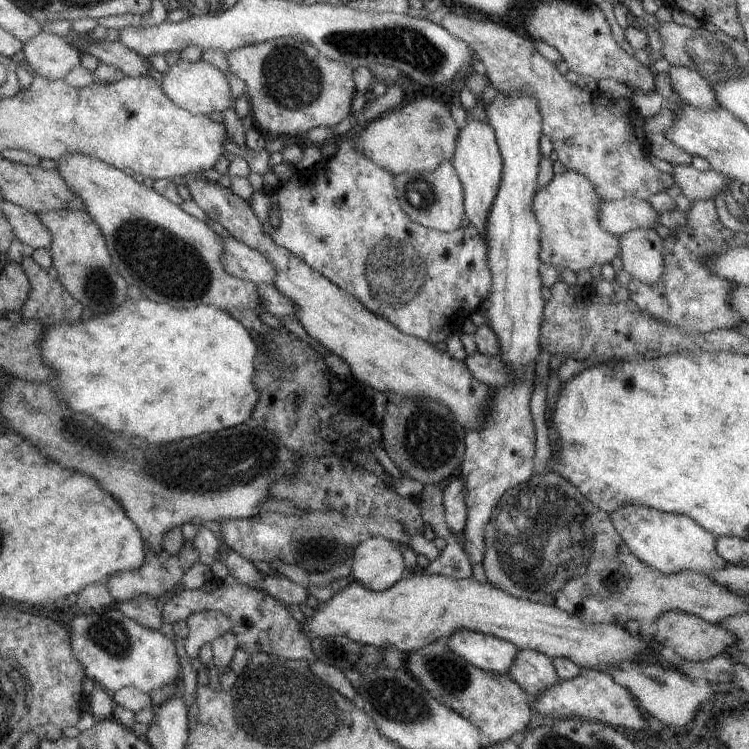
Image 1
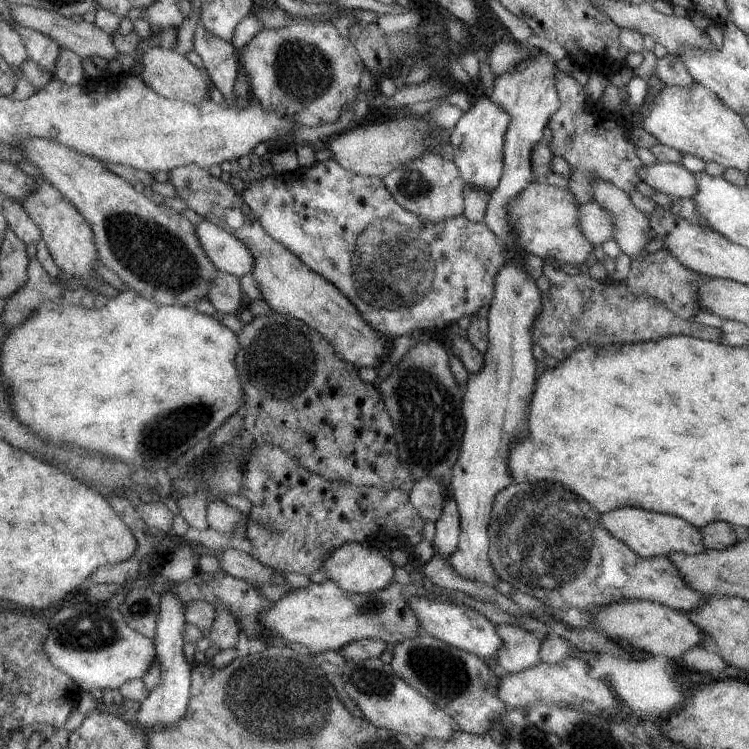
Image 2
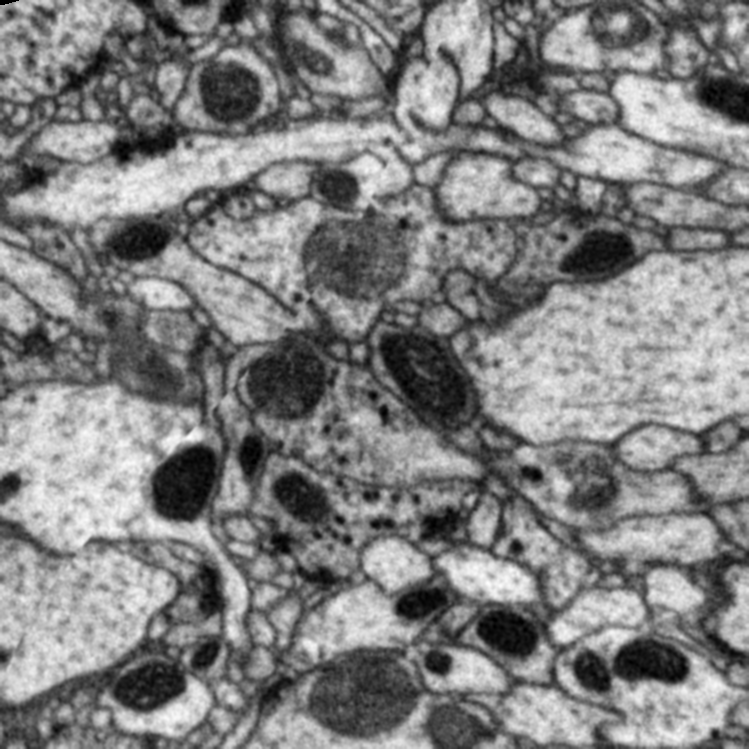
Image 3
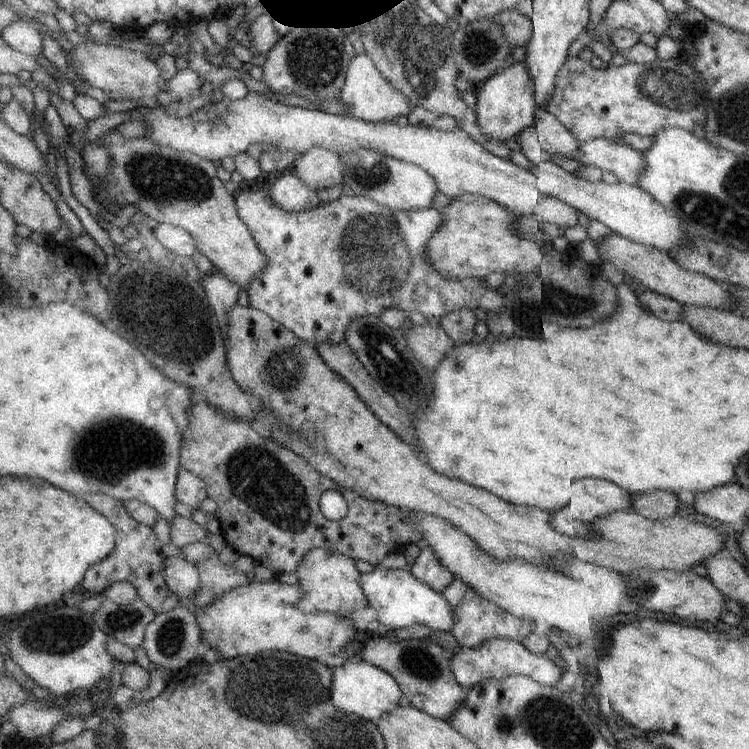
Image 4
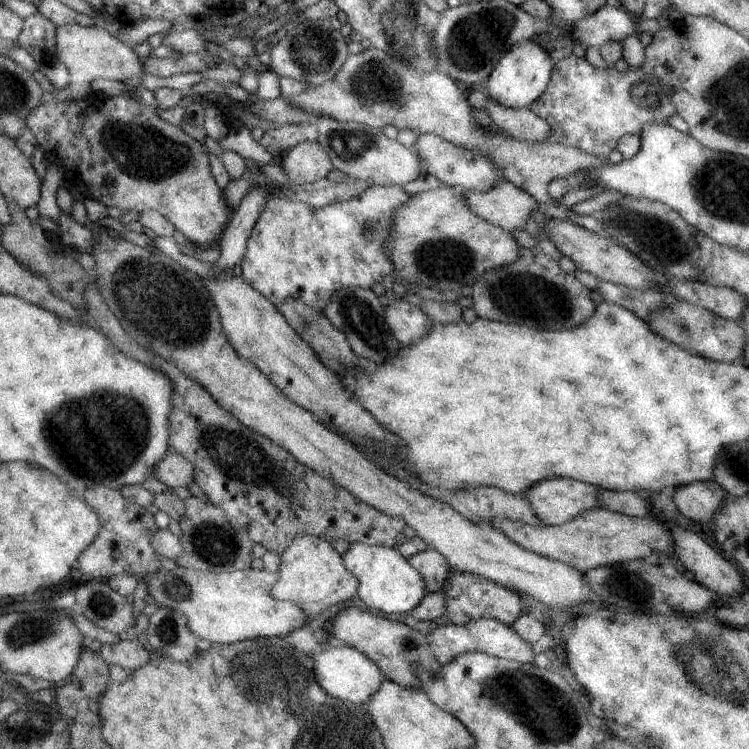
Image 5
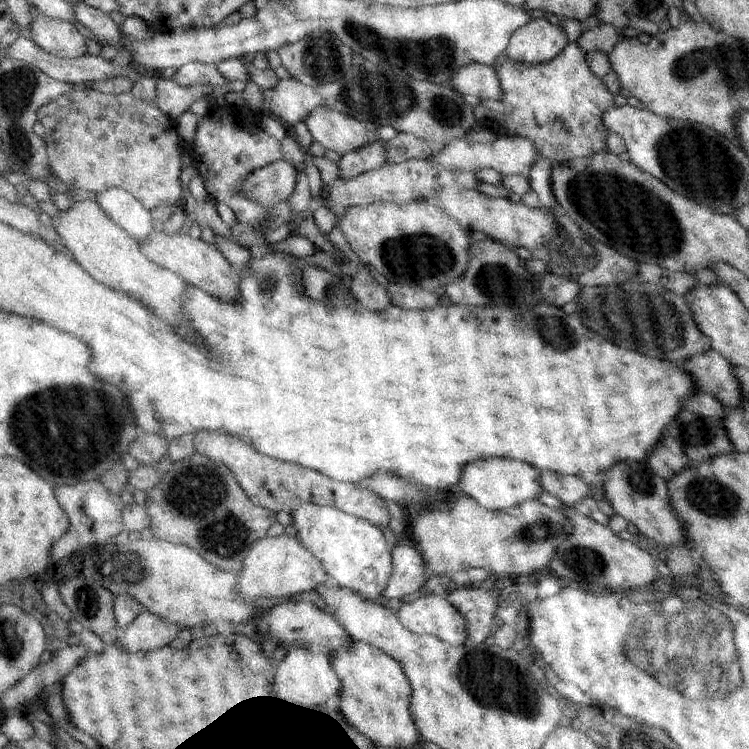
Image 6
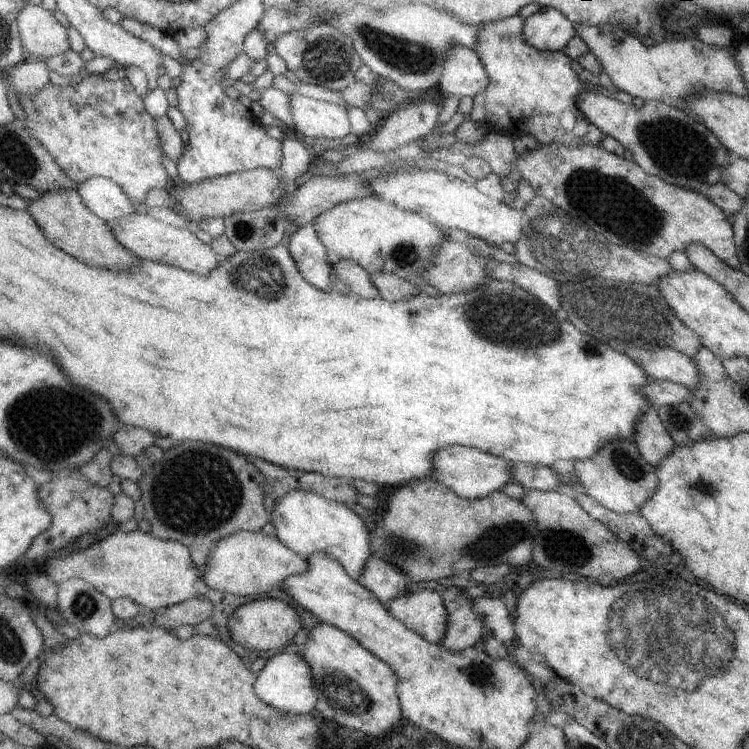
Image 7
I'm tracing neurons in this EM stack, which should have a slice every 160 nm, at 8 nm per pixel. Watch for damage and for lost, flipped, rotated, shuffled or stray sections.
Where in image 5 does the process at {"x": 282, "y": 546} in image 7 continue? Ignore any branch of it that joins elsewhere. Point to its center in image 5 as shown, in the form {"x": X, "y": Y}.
{"x": 313, "y": 571}

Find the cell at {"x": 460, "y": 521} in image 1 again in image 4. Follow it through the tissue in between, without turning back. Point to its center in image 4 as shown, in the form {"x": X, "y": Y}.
{"x": 427, "y": 568}

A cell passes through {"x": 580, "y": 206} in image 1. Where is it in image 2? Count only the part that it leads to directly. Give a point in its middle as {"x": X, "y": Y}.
{"x": 546, "y": 218}

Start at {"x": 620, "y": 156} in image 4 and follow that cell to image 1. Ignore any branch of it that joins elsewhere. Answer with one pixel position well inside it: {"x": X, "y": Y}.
{"x": 696, "y": 185}

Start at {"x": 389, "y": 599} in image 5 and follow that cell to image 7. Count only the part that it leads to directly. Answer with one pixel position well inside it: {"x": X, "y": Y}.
{"x": 309, "y": 524}

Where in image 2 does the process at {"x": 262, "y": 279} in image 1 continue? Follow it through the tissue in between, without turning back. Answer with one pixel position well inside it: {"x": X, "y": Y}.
{"x": 230, "y": 255}

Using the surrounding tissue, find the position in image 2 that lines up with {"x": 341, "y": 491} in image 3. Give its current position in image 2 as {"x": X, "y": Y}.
{"x": 306, "y": 485}

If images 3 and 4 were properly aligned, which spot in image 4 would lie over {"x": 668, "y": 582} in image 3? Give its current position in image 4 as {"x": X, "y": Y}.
{"x": 600, "y": 644}

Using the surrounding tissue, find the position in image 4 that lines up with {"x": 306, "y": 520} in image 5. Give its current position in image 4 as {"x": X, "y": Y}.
{"x": 307, "y": 530}

